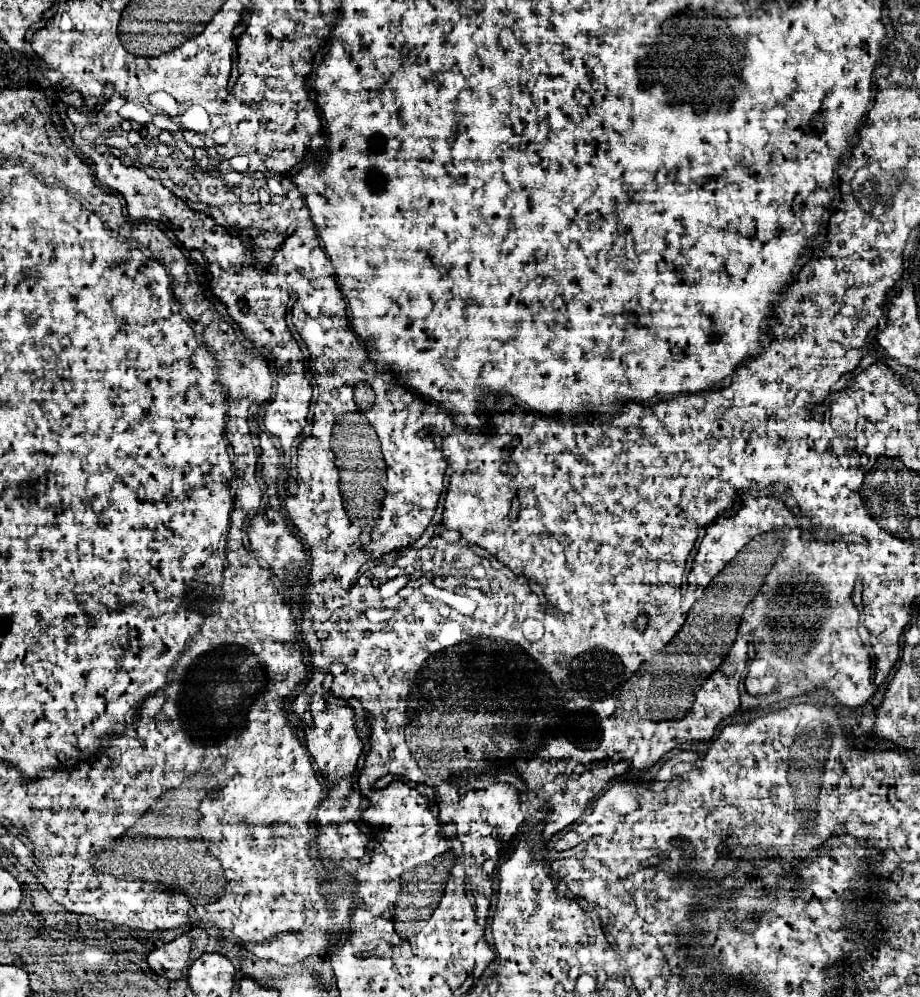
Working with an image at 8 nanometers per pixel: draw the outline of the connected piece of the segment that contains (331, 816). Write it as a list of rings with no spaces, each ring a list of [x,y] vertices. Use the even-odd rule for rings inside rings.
[[[317,694],[313,696],[311,702],[311,714],[313,714],[313,730],[307,732],[307,750],[315,758],[319,770],[323,776],[329,778],[329,798],[327,802],[321,804],[317,812],[317,824],[345,824],[353,822],[353,817],[357,810],[348,801],[348,796],[352,790],[352,782],[348,779],[341,779],[343,776],[353,776],[357,772],[357,760],[363,754],[363,740],[359,738],[359,730],[355,726],[355,710],[351,706],[333,706],[333,704],[321,704],[315,702]],[[338,797],[347,797],[347,801],[342,800],[344,806],[340,806]],[[329,804],[331,808],[323,808]]]

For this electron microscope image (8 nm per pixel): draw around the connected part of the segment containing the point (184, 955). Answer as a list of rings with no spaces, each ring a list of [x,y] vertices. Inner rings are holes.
[[[181,934],[173,942],[151,950],[147,962],[155,974],[165,976],[169,980],[179,980],[185,976],[185,970],[189,966],[189,952],[191,952],[191,938],[189,934]]]

